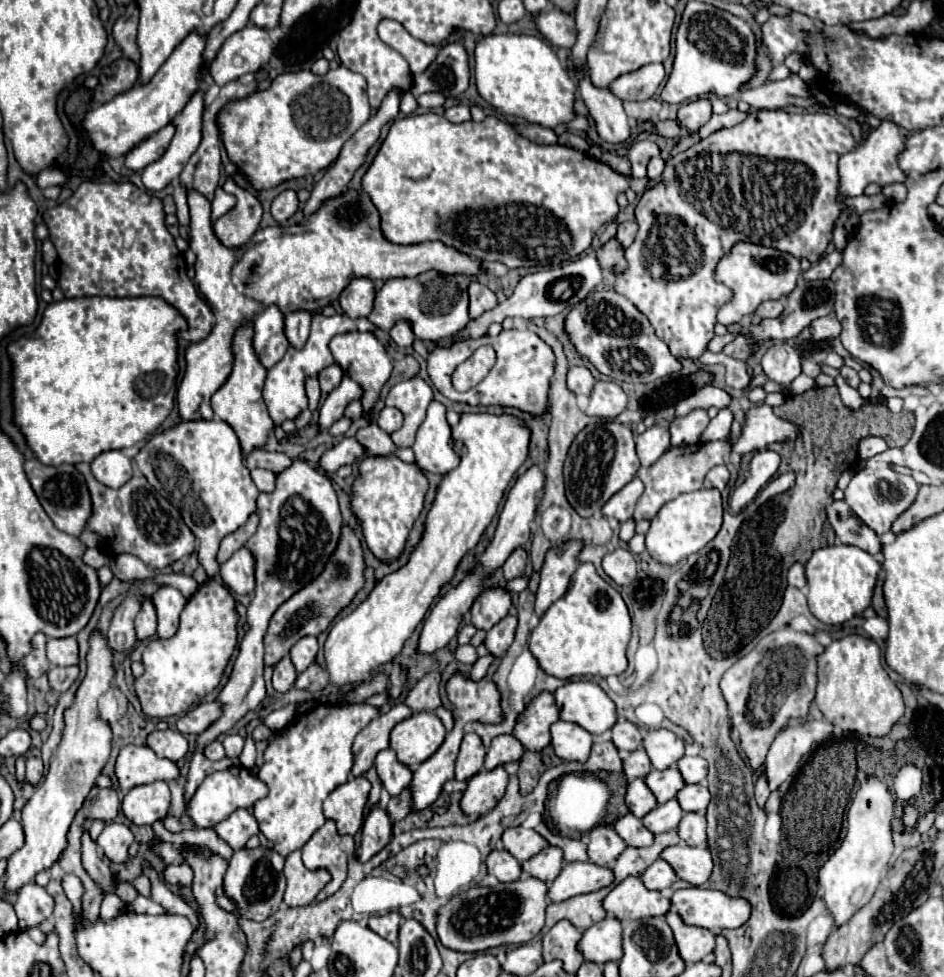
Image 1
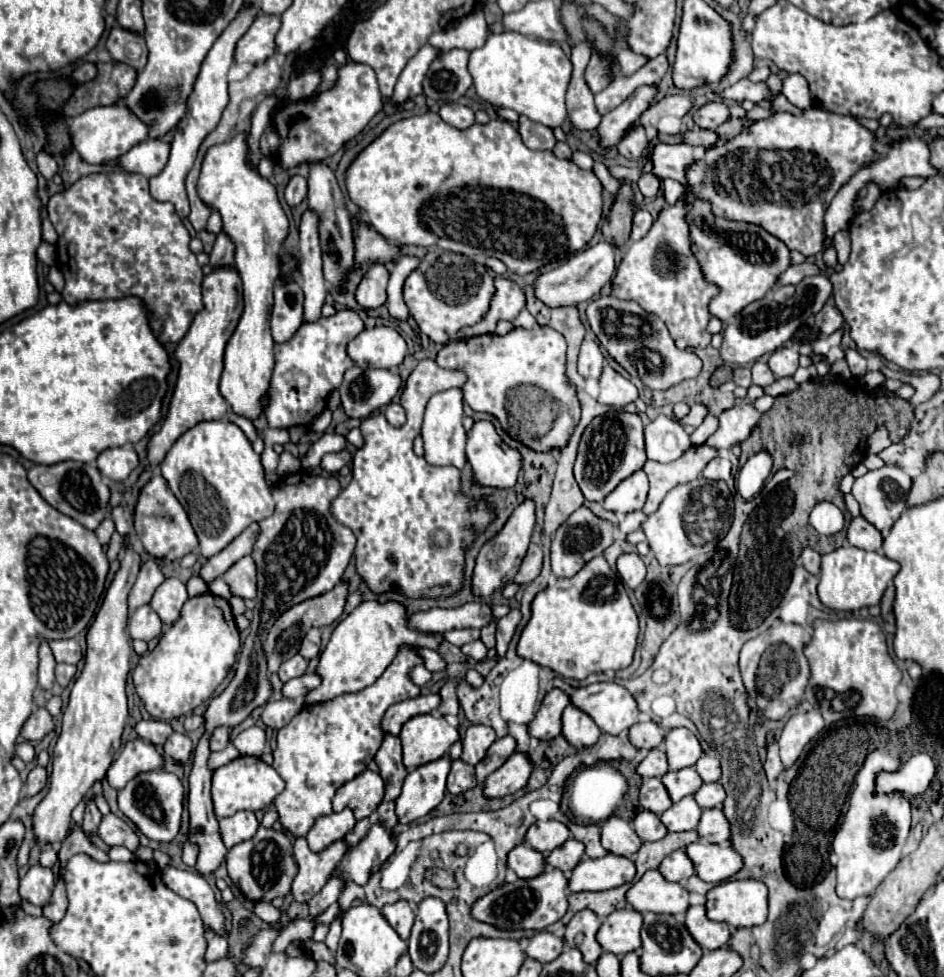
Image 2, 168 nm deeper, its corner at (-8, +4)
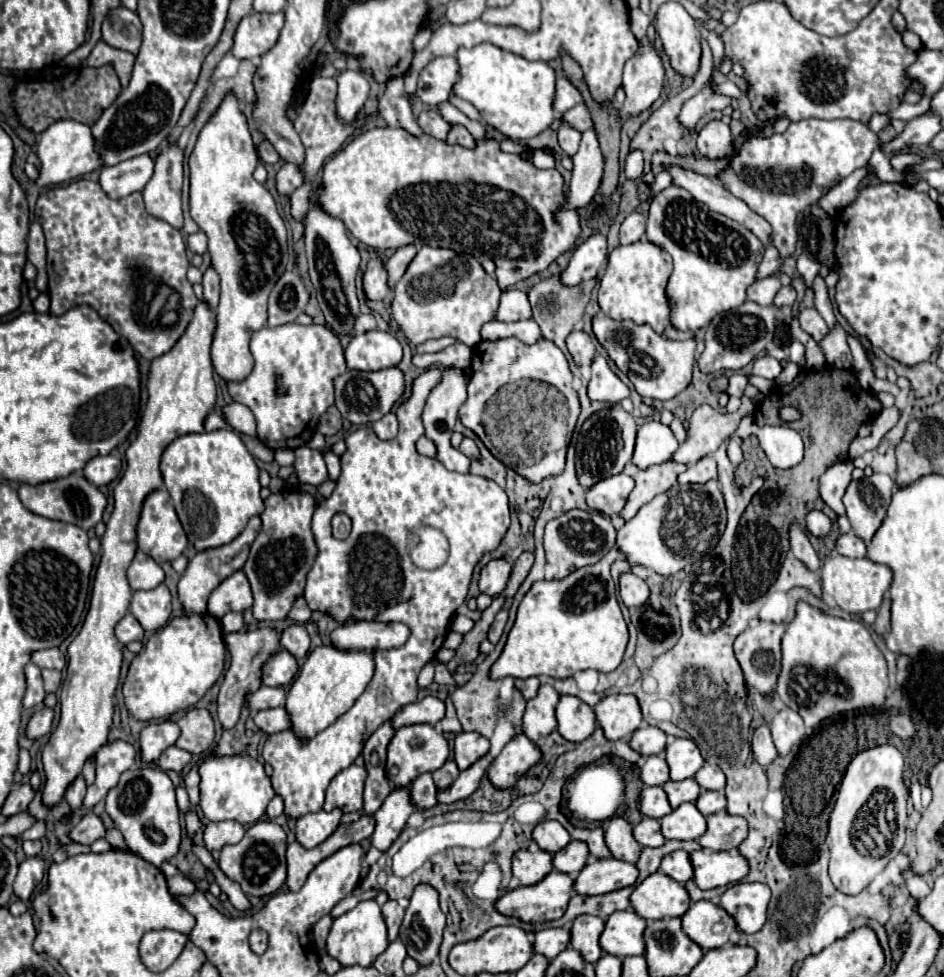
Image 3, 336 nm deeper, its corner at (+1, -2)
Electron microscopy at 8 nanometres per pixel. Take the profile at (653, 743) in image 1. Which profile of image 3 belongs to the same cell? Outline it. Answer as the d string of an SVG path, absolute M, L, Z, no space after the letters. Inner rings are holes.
M670 739L666 747L666 761L670 765L670 779L682 781L694 777L706 763L698 745L690 739Z

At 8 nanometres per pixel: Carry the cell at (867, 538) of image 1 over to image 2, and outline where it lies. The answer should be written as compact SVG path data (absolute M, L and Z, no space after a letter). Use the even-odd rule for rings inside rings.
M853 517L849 527L847 527L847 541L853 547L865 549L865 551L879 551L883 545L883 537L881 533L869 523L865 521L865 517Z

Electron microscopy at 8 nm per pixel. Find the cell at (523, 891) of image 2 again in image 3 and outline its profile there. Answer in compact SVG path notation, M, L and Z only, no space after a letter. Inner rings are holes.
M552 869L540 883L530 885L530 887L518 887L514 891L506 891L498 901L496 901L496 909L502 915L510 915L510 917L518 917L526 923L544 923L544 921L552 921L552 919L560 919L568 907L568 901L572 897L574 891L574 879L566 873L560 873L556 869Z

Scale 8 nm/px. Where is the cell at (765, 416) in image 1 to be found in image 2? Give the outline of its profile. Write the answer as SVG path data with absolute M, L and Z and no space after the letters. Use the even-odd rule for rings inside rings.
M743 401L719 415L719 429L705 443L717 449L729 449L733 445L739 445L759 425L761 417L763 415L753 407L753 403Z

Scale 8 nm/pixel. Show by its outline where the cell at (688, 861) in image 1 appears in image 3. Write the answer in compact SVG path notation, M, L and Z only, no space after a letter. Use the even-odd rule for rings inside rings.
M698 849L690 853L694 865L694 881L700 889L714 889L742 881L750 867L748 859L738 849L732 851L708 851Z

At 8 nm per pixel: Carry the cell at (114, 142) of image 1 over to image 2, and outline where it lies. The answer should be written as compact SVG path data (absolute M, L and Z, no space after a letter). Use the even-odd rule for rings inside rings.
M115 103L107 107L93 107L85 113L77 115L69 123L73 135L73 147L87 163L105 163L115 161L123 153L127 153L137 141L145 141L149 137L149 125L141 121L125 103Z

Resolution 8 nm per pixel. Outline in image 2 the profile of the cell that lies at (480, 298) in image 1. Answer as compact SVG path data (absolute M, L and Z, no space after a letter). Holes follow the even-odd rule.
M495 277L495 293L491 297L489 311L477 325L473 325L469 329L461 329L459 337L493 333L499 319L513 321L521 309L525 309L525 295L523 295L521 287L515 281L509 281L505 277Z

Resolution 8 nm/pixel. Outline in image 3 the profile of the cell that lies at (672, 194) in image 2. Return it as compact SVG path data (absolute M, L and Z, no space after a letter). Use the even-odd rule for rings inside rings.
M674 185L652 199L646 239L674 259L666 297L670 303L670 323L680 331L696 331L706 327L714 315L740 307L746 301L746 289L756 281L756 267L766 249L752 231L720 213L708 211L686 189Z

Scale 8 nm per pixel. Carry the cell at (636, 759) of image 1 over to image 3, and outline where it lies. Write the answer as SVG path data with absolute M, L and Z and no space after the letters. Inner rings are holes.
M654 755L648 757L646 763L642 765L642 781L644 785L664 785L670 779L670 769L664 759L664 755Z

